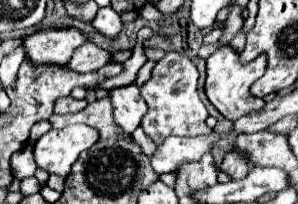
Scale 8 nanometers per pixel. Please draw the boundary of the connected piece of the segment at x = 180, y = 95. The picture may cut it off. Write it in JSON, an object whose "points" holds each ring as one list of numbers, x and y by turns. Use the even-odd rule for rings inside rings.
{"points":[[168,52,152,70,152,76,144,86,140,88,142,98,148,104,148,114,142,118,142,128,144,132,154,140,154,144,162,144,166,136,200,136,200,134,210,134,212,130,204,124,208,118,206,106,202,104,198,96,198,70,194,62,178,52]]}

